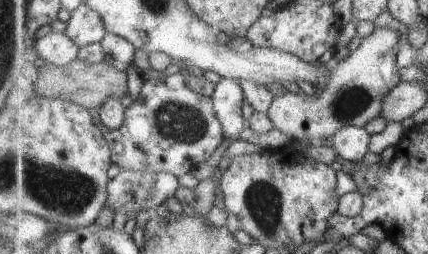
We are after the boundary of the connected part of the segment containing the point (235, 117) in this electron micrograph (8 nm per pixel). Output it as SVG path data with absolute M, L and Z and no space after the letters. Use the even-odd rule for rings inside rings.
M221 76L215 87L215 93L210 96L215 101L215 107L222 119L227 137L232 139L232 143L243 139L242 135L245 128L249 127L249 122L243 115L247 96L242 83L235 78Z

